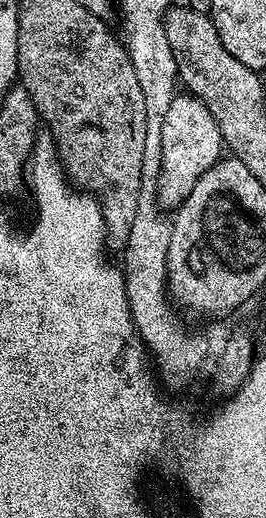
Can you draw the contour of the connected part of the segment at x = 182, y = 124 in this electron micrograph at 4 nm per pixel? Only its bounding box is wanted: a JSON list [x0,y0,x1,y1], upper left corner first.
[158,95,224,211]

